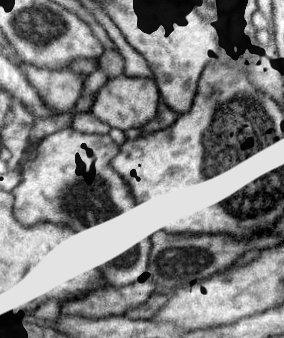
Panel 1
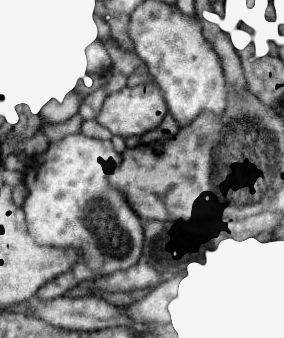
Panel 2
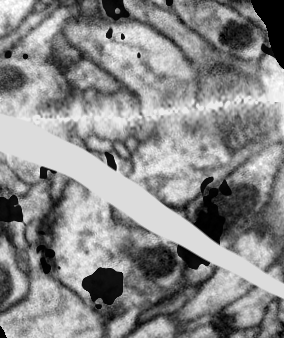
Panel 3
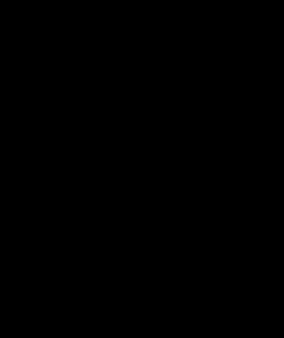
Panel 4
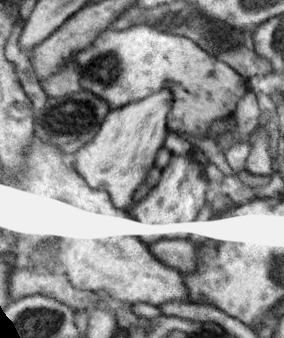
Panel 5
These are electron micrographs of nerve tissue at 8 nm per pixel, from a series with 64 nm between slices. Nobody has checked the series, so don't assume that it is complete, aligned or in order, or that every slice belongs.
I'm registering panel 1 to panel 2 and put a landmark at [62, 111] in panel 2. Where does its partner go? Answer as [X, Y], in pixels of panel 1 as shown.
[59, 106]

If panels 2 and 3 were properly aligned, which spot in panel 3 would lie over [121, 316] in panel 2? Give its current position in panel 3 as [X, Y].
[197, 313]

